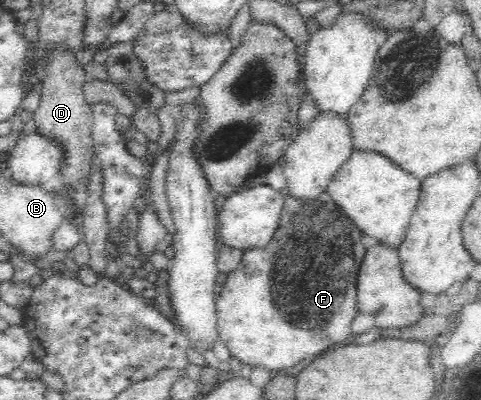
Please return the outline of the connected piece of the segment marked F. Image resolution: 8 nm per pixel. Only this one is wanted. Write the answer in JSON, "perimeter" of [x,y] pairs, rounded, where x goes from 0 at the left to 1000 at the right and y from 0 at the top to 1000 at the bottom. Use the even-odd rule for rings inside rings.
{"perimeter":[[[597,460],[580,478],[588,493],[588,515],[580,538],[578,563],[563,600],[557,600],[555,610],[545,618],[520,620],[507,630],[499,658],[470,685],[464,720],[445,750],[449,758],[451,850],[466,858],[476,875],[476,885],[489,890],[505,910],[522,918],[547,915],[547,920],[561,925],[565,935],[593,923],[601,925],[601,920],[613,918],[636,895],[653,895],[674,875],[705,863],[726,845],[730,805],[734,805],[742,780],[742,690],[761,635],[759,610],[755,610],[759,580],[738,560],[738,550],[717,533],[717,523],[701,513],[701,505],[692,503],[692,498],[667,500],[663,488],[644,498],[605,488]]]}

